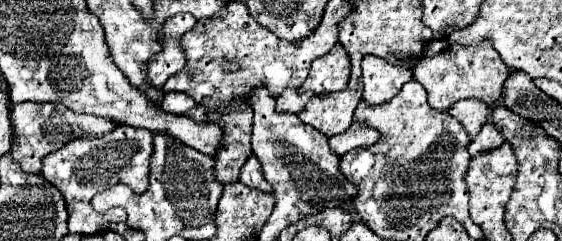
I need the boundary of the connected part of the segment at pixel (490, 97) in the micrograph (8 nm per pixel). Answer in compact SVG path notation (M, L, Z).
M489 40L481 42L479 46L451 44L439 56L423 58L413 68L415 80L427 90L427 100L435 110L447 110L453 102L463 98L477 98L485 104L493 104L501 96L503 82L509 76L509 68L505 66L497 50L489 44Z

